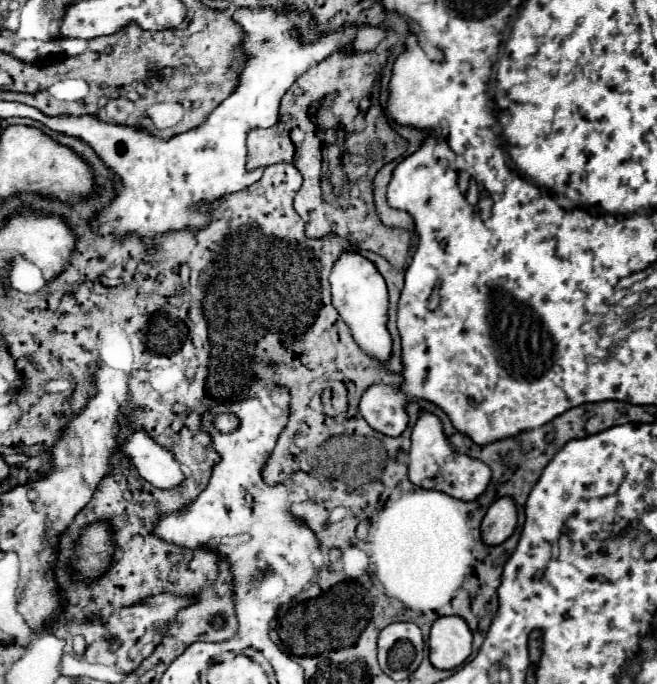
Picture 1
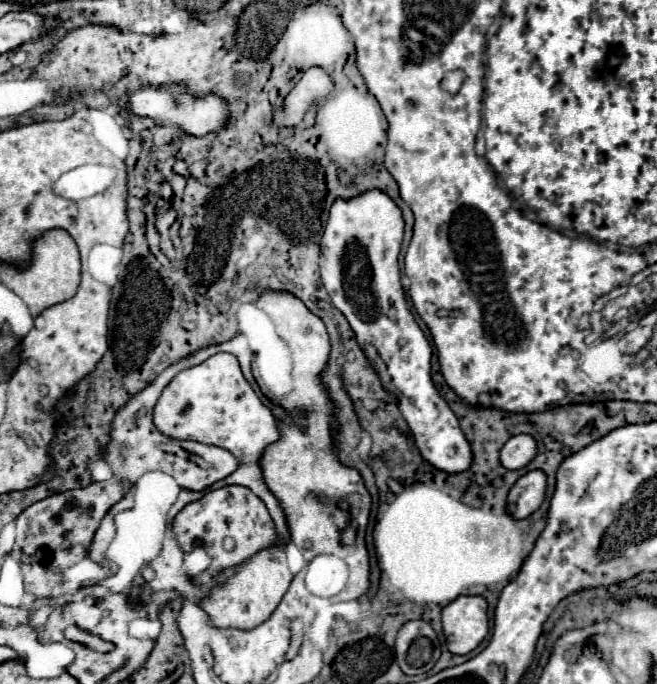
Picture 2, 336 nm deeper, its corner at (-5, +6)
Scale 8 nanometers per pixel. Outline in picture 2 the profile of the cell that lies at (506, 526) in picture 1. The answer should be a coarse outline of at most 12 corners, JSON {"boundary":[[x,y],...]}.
{"boundary":[[529,471],[509,491],[507,513],[529,517],[545,499],[547,477]]}

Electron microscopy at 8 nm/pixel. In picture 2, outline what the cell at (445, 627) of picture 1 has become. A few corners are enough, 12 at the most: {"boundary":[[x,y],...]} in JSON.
{"boundary":[[463,595],[443,609],[451,653],[485,639],[487,601]]}

